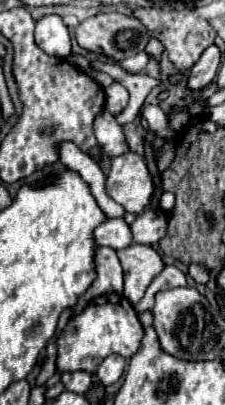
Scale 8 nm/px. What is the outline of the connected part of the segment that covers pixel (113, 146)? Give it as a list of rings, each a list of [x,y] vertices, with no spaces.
[[[102,110],[102,114],[94,118],[94,134],[108,156],[118,156],[128,150],[122,128],[108,110]]]

